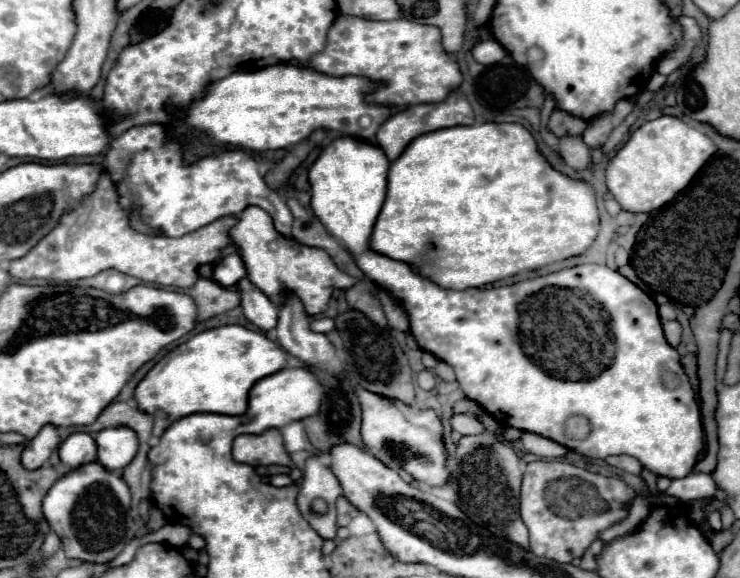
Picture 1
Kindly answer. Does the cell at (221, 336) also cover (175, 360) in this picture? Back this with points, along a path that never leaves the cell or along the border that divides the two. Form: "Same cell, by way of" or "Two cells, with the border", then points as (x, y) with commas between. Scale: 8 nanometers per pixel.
Same cell, by way of (180, 363)

